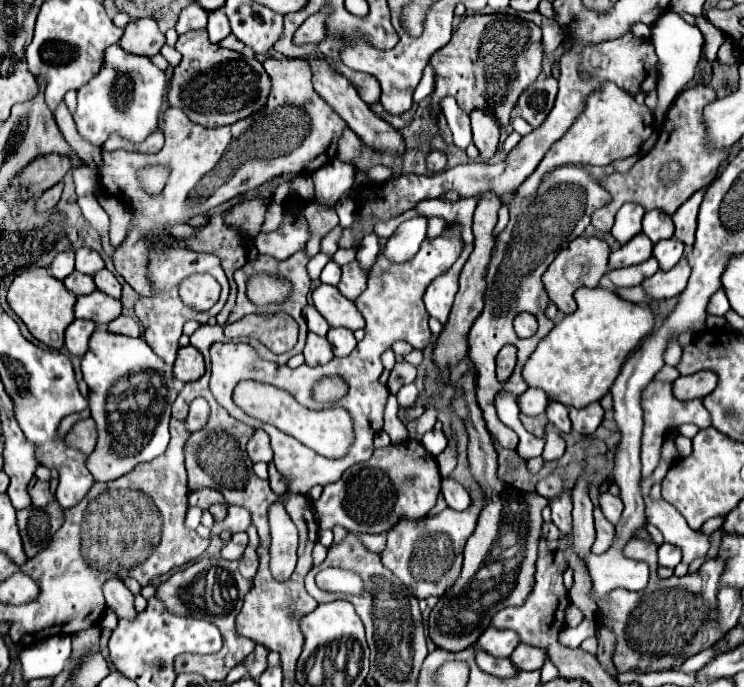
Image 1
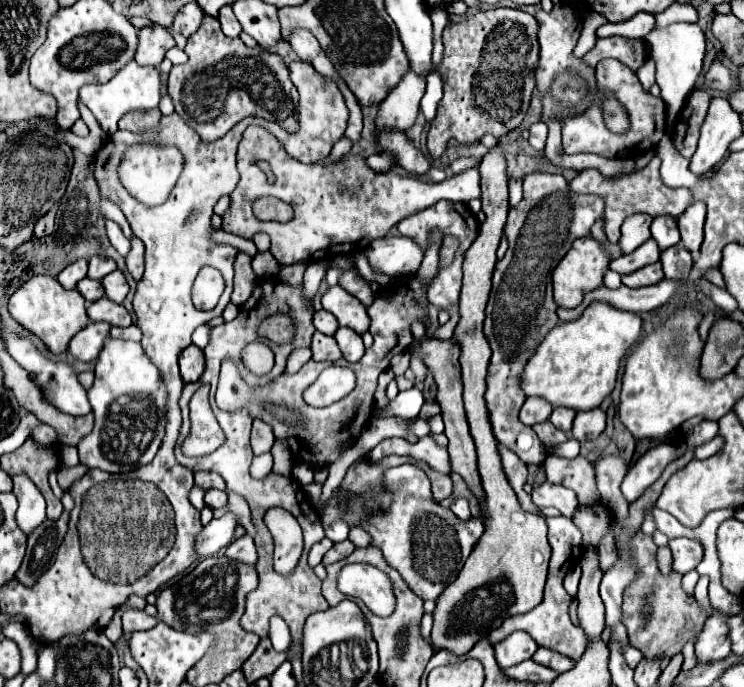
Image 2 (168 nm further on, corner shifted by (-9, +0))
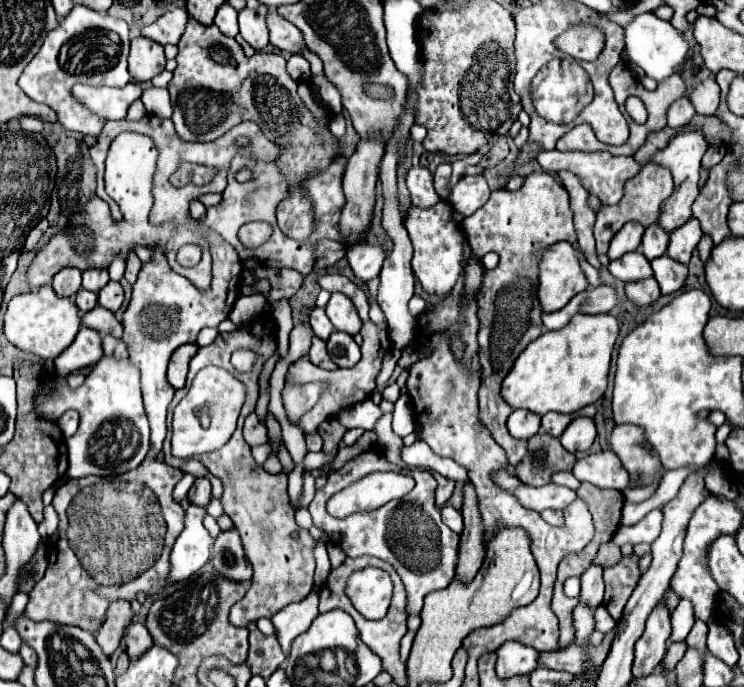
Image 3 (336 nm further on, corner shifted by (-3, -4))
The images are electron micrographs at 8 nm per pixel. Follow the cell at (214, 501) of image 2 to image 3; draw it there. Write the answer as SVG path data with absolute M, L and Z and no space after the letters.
M202 477L196 479L196 483L192 485L188 497L190 497L190 503L196 503L196 505L202 505L202 507L208 507L210 497L212 497L212 493L210 493L210 481L208 481L208 479L202 479Z

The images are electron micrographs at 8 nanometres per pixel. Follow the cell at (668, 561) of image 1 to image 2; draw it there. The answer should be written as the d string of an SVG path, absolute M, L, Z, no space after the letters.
M680 537L680 539L672 539L670 543L670 549L672 549L672 557L674 557L674 571L676 573L688 573L692 571L700 561L702 561L702 555L704 555L704 549L700 543L696 543L694 539L686 539L686 537Z

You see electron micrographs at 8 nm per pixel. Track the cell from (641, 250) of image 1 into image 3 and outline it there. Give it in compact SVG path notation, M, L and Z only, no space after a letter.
M638 251L626 253L626 255L622 255L620 259L610 261L608 271L610 271L616 279L620 279L620 281L624 281L624 283L652 277L650 261L648 261L642 253L638 253Z

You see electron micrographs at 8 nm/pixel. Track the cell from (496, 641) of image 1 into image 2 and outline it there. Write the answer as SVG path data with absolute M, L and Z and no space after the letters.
M516 631L516 633L508 635L506 639L502 639L500 643L494 643L496 661L502 669L530 659L536 649L538 649L536 641L524 631Z

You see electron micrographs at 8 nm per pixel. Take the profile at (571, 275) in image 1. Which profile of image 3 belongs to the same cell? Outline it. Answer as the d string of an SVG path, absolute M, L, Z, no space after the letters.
M556 243L542 251L538 263L538 301L544 313L562 309L574 295L588 287L580 269L580 255L570 243Z

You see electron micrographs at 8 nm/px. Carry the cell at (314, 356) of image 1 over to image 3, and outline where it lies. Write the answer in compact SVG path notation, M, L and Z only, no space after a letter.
M312 335L312 347L310 347L310 351L308 351L308 359L310 359L314 365L322 367L322 369L336 369L336 367L338 367L338 365L330 359L330 355L328 355L328 351L326 351L326 343L324 343L322 339L318 339L316 335Z

